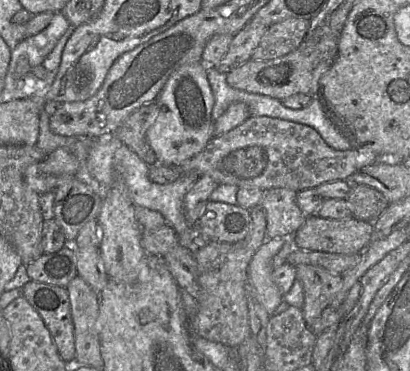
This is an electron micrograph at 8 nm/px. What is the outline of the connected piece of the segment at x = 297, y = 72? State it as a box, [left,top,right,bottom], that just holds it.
[226,26,338,101]

